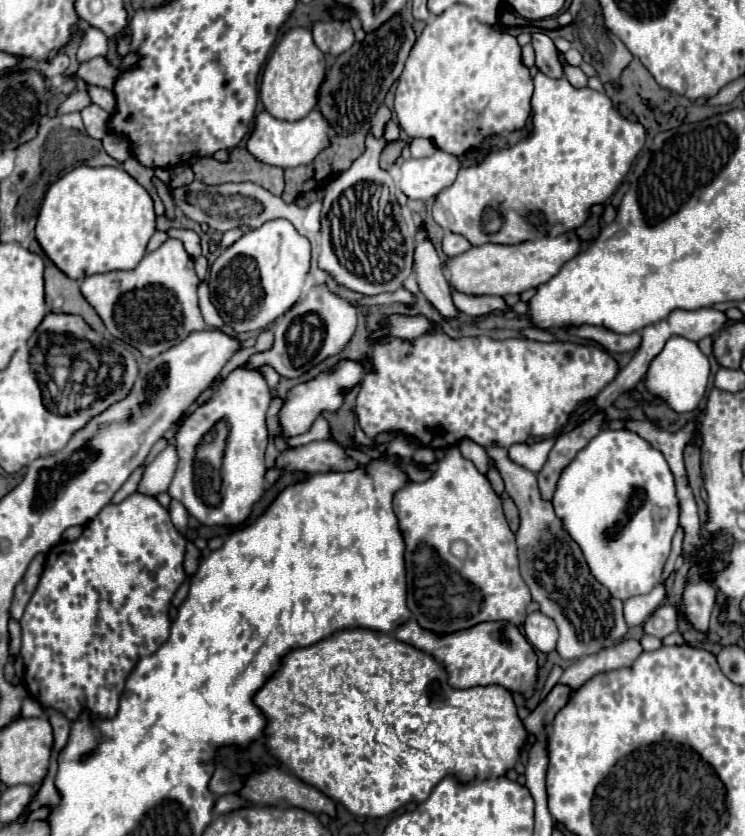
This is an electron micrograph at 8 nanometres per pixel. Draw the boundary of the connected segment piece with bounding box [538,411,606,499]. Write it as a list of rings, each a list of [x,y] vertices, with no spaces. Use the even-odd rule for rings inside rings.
[[[604,411],[592,413],[588,419],[584,419],[580,425],[576,425],[570,431],[564,431],[556,437],[556,443],[548,455],[546,465],[538,473],[538,485],[544,499],[550,499],[554,493],[554,485],[562,473],[562,469],[574,459],[574,453],[582,449],[592,437],[596,437],[602,431],[602,423],[606,419]]]

